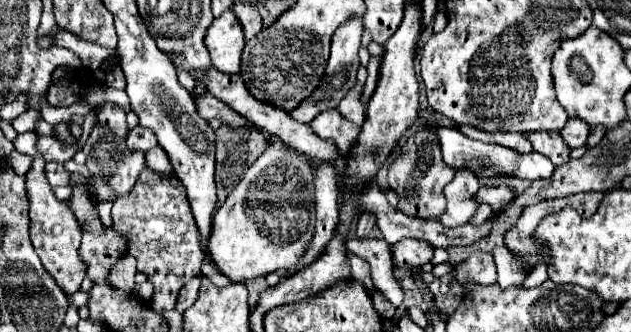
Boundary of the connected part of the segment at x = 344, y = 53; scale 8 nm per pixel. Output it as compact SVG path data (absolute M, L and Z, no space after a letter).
M351 17L341 27L337 27L337 31L333 33L333 41L331 41L331 57L329 57L329 63L325 69L325 79L321 81L321 87L317 87L317 91L309 99L305 99L305 103L301 103L301 107L297 107L297 111L291 113L293 119L297 119L299 123L311 123L319 113L337 107L337 103L343 99L343 95L355 85L357 69L359 69L357 51L361 47L361 33L363 33L361 17Z

